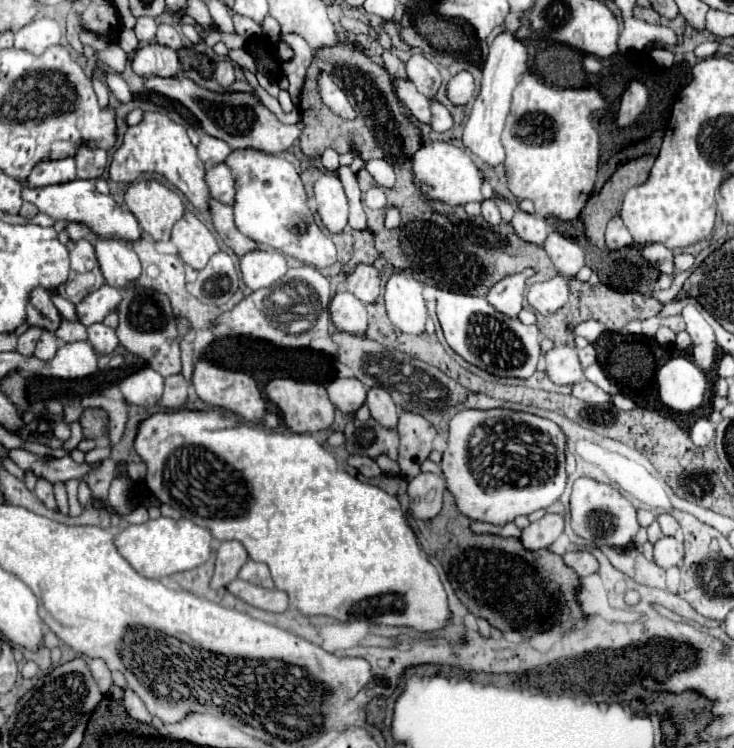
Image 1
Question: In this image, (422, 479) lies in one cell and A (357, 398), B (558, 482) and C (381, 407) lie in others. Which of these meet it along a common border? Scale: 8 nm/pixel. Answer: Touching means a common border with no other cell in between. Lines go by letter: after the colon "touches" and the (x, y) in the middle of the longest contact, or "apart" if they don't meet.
A: apart
B: touches (445, 483)
C: apart

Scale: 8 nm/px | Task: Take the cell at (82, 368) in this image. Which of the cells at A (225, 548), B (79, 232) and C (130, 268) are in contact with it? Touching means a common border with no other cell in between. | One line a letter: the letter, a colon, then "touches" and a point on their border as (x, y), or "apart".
A: apart
B: apart
C: apart

